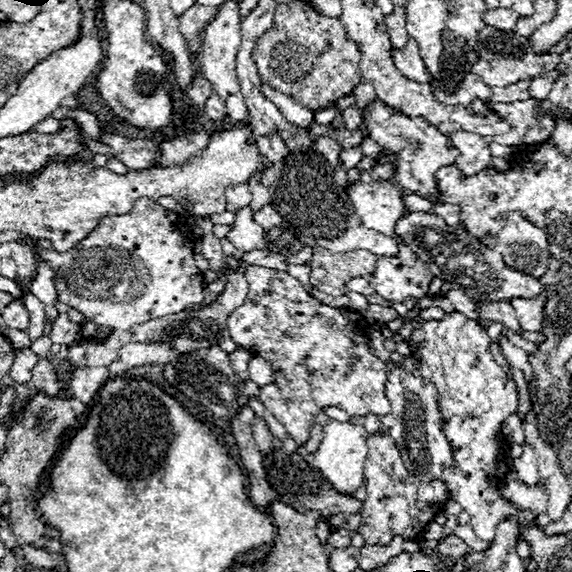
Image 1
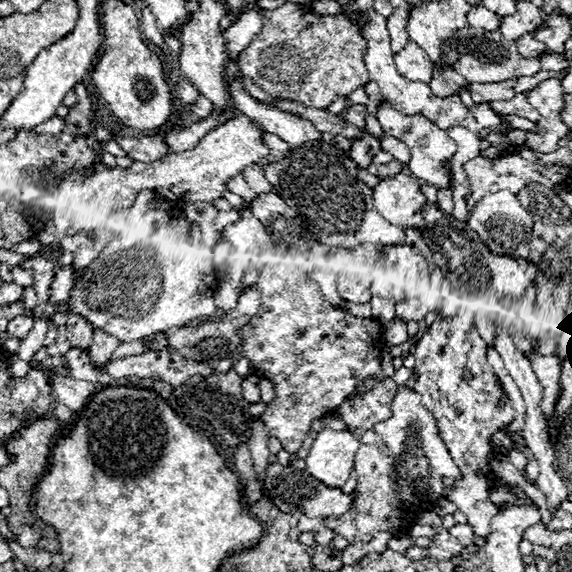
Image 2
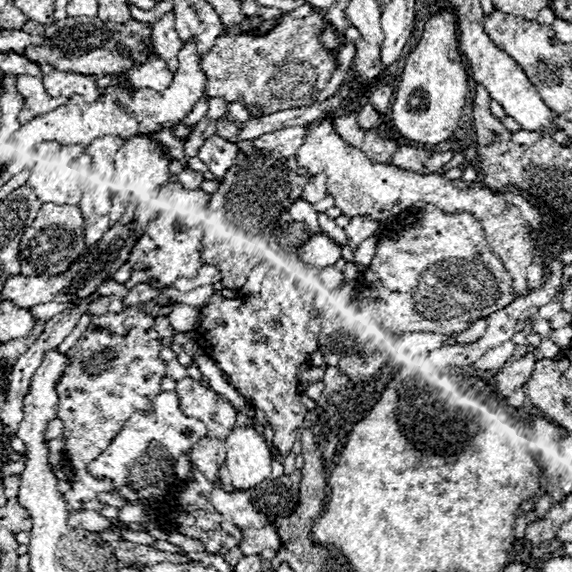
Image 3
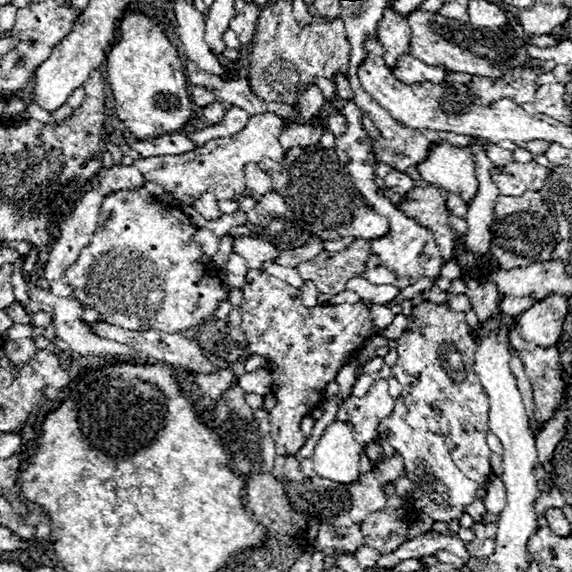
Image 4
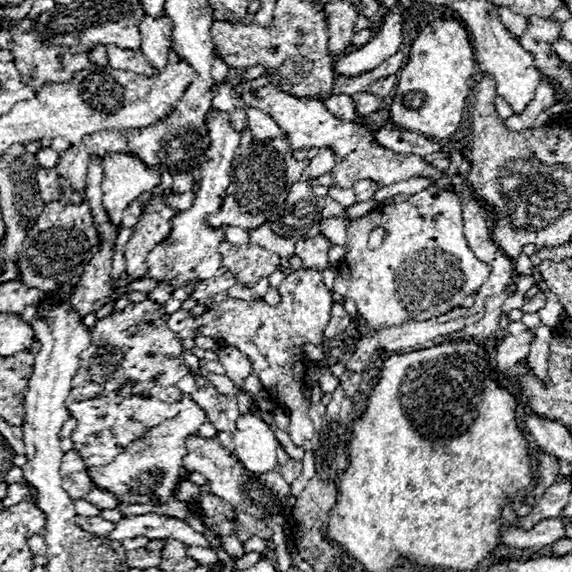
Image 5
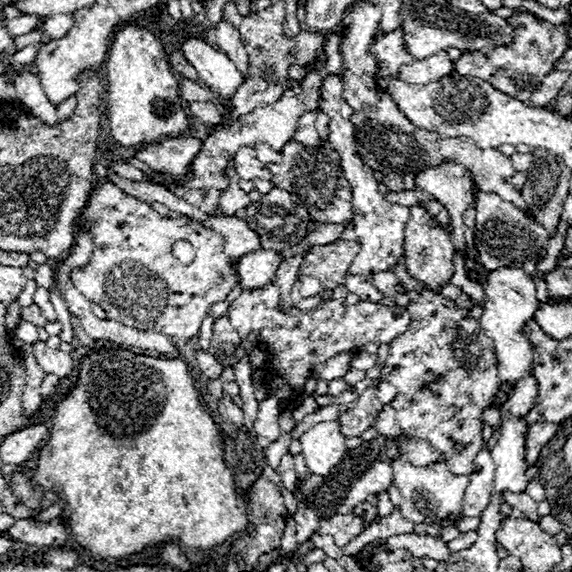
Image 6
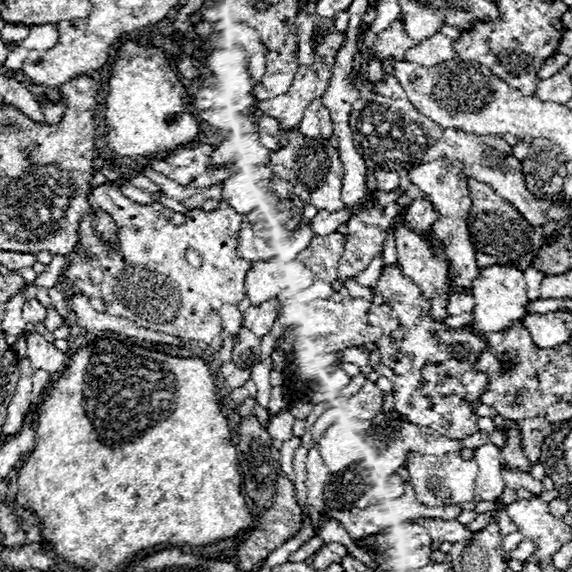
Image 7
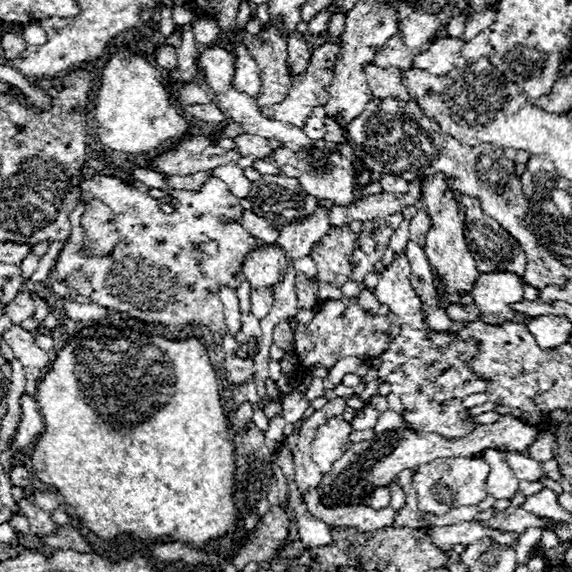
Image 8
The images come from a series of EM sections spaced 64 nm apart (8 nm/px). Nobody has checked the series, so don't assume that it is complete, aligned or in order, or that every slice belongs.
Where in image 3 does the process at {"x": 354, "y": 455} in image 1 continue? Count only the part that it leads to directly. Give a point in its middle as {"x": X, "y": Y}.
{"x": 248, "y": 460}

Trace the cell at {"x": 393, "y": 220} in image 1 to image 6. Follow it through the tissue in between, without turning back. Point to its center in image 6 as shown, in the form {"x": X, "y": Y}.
{"x": 429, "y": 251}

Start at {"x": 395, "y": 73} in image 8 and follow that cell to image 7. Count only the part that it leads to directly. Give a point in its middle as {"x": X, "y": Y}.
{"x": 376, "y": 71}

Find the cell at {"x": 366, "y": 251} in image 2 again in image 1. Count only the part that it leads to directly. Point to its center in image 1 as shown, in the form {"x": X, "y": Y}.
{"x": 330, "y": 269}

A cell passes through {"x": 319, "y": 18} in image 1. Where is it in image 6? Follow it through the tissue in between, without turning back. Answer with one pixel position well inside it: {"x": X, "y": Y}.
{"x": 269, "y": 52}

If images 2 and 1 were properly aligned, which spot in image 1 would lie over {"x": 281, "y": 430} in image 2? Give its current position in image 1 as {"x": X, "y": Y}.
{"x": 282, "y": 417}

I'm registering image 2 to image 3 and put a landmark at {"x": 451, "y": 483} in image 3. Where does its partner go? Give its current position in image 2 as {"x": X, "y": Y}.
{"x": 117, "y": 498}

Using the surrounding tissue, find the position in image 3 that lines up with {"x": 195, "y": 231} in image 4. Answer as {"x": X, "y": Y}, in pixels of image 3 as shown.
{"x": 374, "y": 246}

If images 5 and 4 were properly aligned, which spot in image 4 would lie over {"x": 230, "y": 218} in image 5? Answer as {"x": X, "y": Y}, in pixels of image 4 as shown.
{"x": 353, "y": 226}

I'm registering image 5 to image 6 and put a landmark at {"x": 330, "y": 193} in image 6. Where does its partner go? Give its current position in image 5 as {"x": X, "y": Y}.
{"x": 248, "y": 194}

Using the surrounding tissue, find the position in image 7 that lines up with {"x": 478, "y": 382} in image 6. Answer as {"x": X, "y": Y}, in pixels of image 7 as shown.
{"x": 473, "y": 382}

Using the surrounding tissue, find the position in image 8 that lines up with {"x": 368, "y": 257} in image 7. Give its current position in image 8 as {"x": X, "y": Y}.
{"x": 379, "y": 260}

